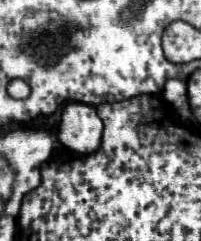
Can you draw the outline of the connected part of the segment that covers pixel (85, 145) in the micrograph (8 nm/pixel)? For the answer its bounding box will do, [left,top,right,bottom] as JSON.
[58,102,102,154]

